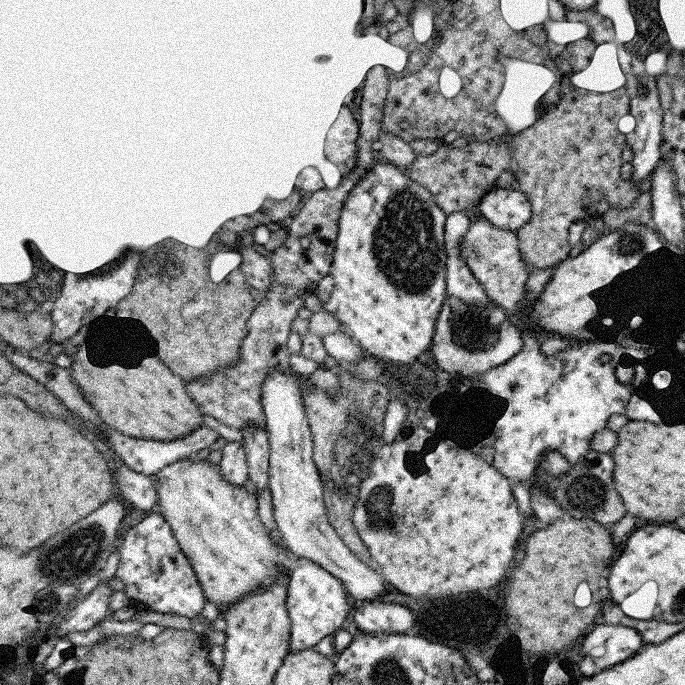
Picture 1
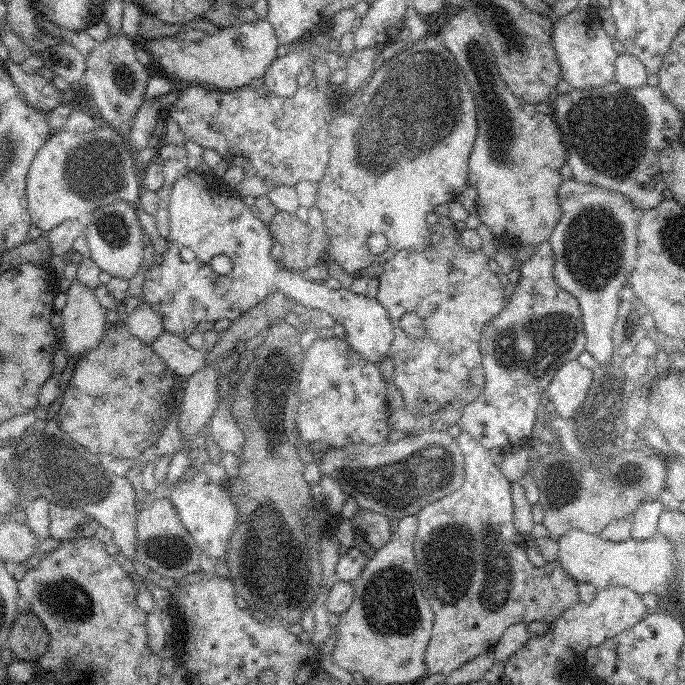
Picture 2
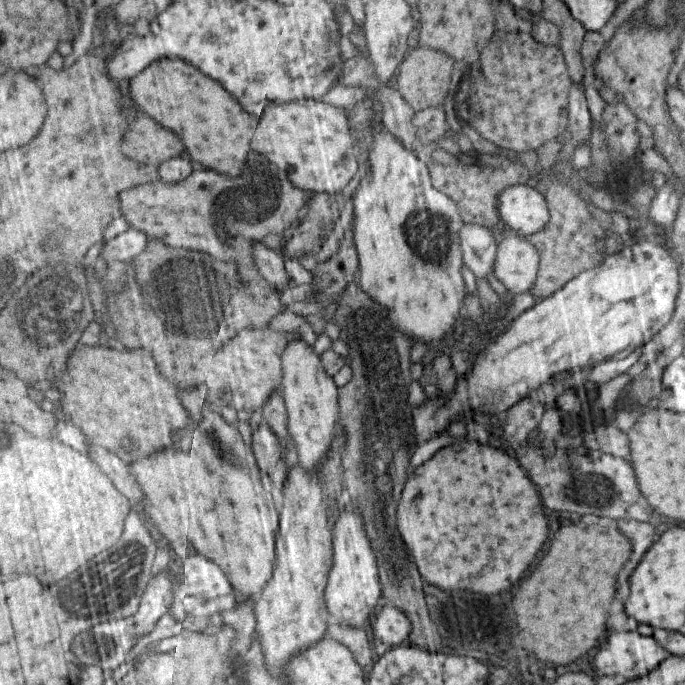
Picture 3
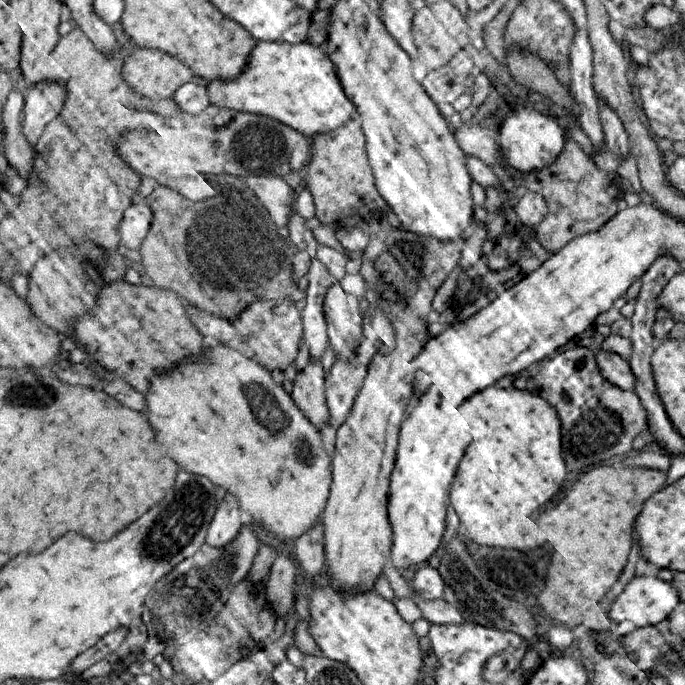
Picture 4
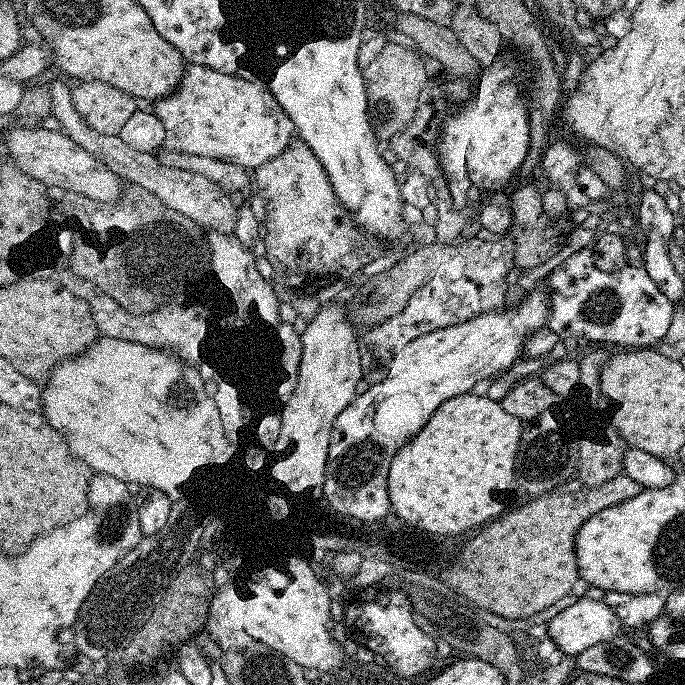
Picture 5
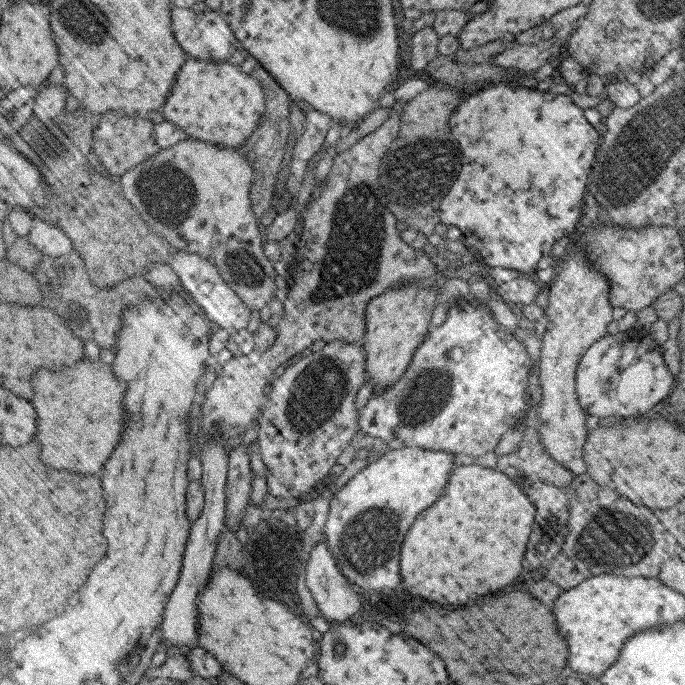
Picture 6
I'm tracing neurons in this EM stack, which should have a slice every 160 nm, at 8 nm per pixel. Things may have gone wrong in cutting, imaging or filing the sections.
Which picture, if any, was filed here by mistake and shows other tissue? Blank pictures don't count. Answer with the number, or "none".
2

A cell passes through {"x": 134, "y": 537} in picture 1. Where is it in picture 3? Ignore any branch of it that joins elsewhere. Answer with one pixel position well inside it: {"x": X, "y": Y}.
{"x": 199, "y": 576}

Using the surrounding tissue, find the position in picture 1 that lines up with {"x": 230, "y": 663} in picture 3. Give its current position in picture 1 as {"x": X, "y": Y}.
{"x": 196, "y": 650}

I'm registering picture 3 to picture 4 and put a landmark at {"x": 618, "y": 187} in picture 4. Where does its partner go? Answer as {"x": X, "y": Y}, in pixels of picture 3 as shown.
{"x": 600, "y": 246}

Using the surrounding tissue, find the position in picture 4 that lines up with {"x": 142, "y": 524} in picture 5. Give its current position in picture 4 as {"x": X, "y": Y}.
{"x": 216, "y": 506}

